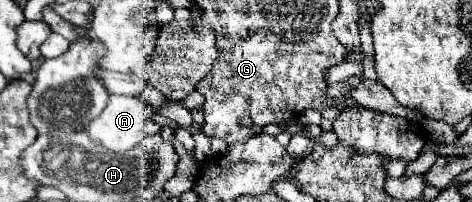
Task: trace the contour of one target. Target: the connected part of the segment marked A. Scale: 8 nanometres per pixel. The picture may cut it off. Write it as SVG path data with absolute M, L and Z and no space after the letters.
M113 94L113 96L109 96L105 110L87 126L87 132L93 140L101 142L105 148L125 152L125 150L141 144L147 136L155 136L161 132L161 126L157 122L153 122L153 114L155 114L155 110L151 106L147 106L141 98Z

